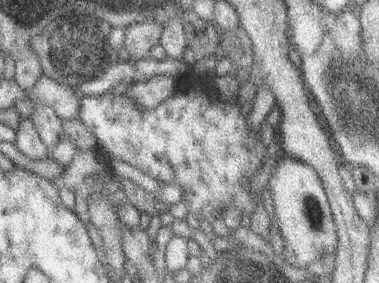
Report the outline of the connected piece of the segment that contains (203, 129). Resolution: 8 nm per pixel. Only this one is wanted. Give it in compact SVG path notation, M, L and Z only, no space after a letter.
M186 88L186 92L174 92L174 95L150 110L139 109L123 94L110 96L107 91L96 97L82 97L77 119L95 138L98 158L102 159L107 168L112 159L120 160L152 179L163 183L178 183L181 198L187 202L188 213L192 213L197 219L203 218L212 224L220 214L218 211L226 209L228 204L234 205L240 212L251 214L255 203L248 191L248 182L265 165L266 148L258 141L256 130L251 130L247 125L246 114L240 110L239 103L232 100L224 102L221 98L210 99L198 90L200 88L194 88L194 102L190 90Z

